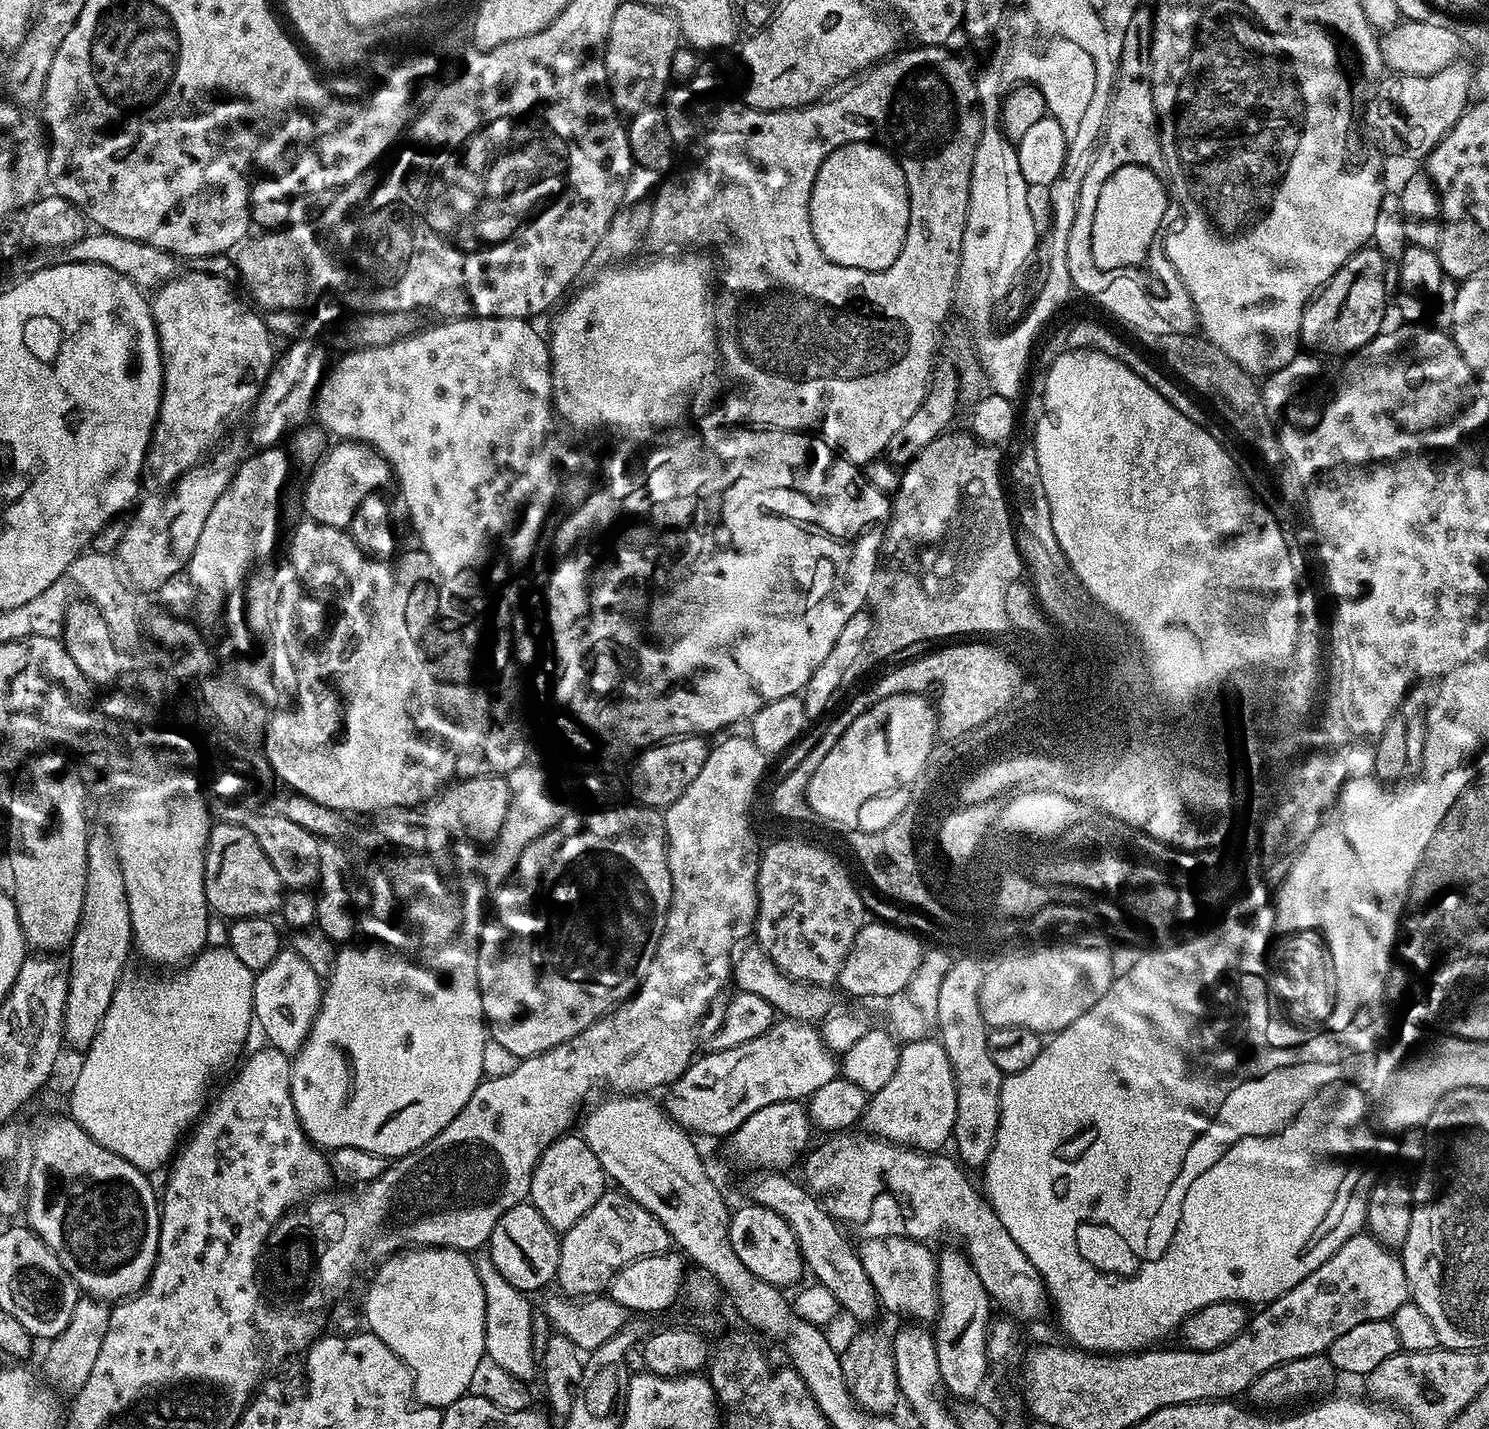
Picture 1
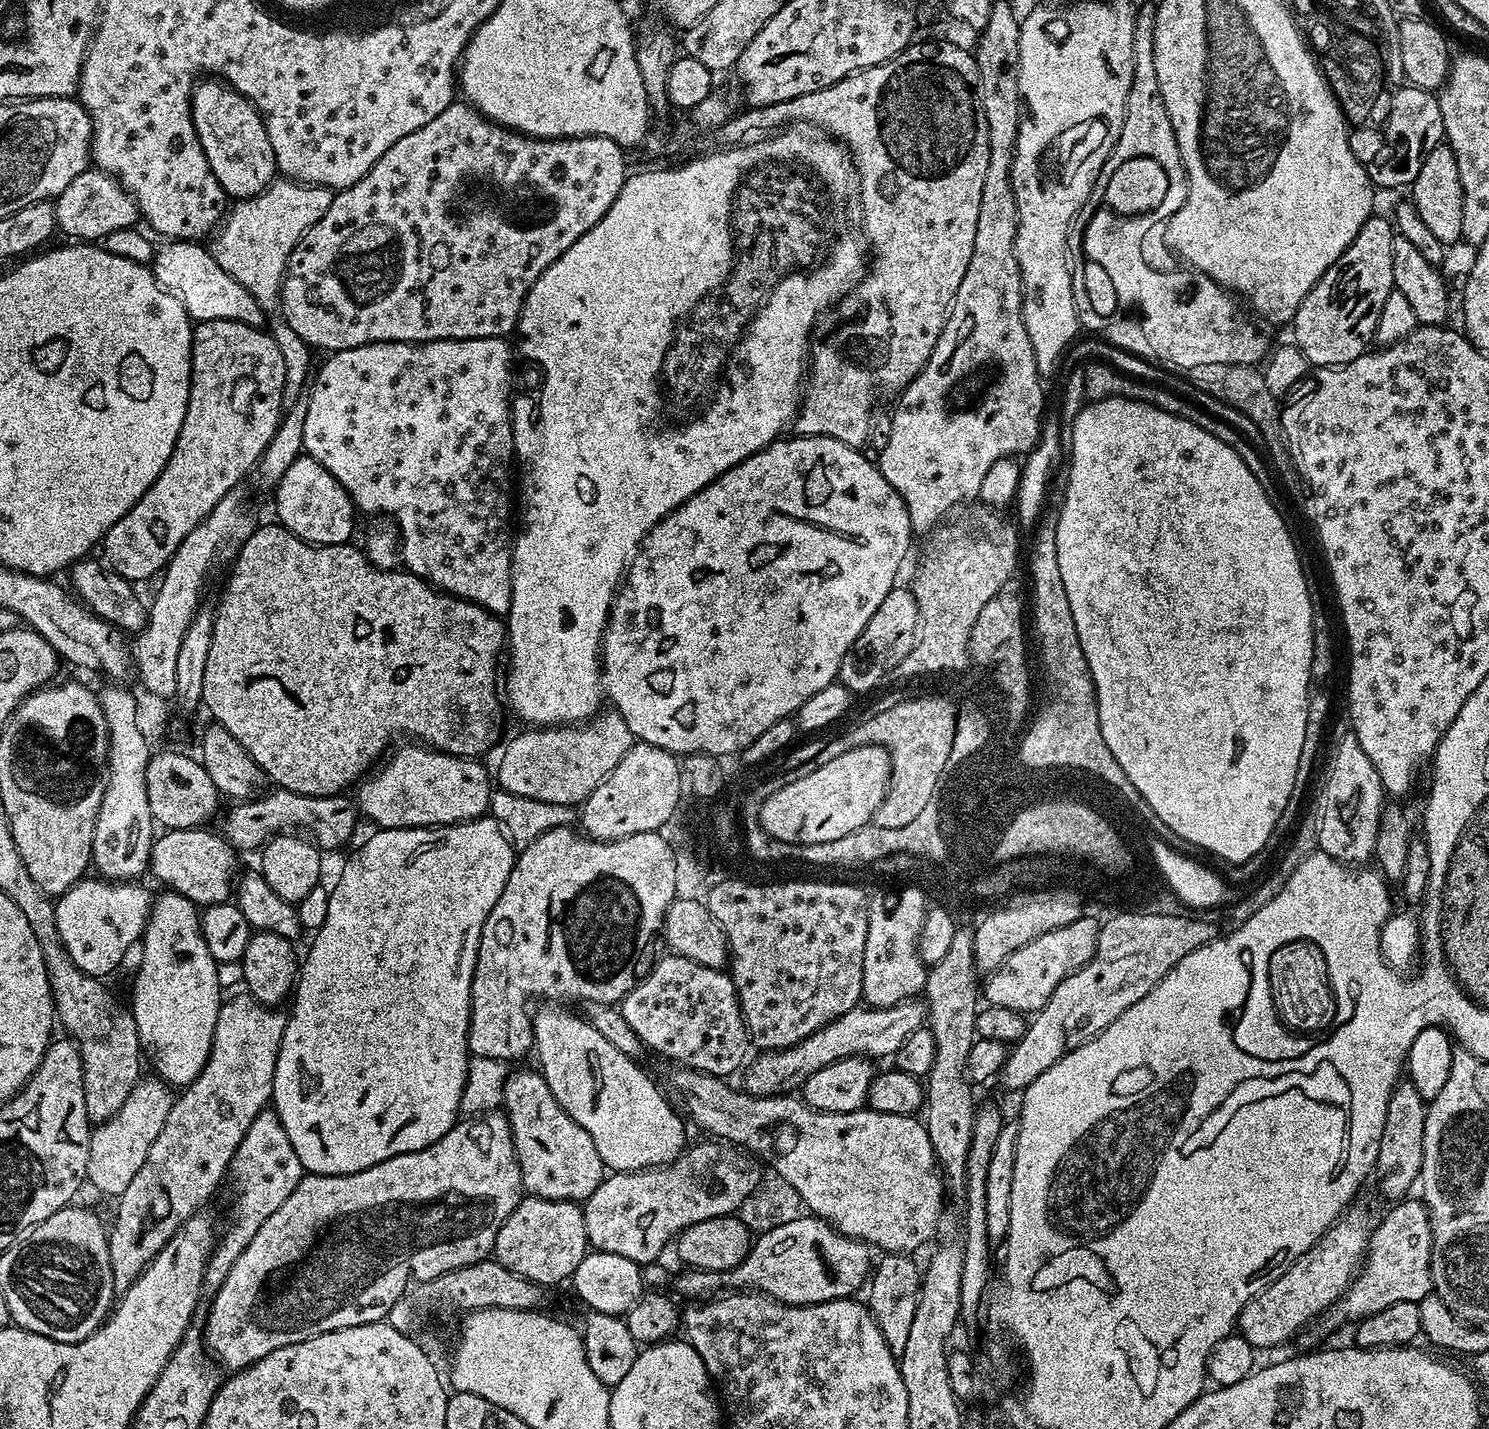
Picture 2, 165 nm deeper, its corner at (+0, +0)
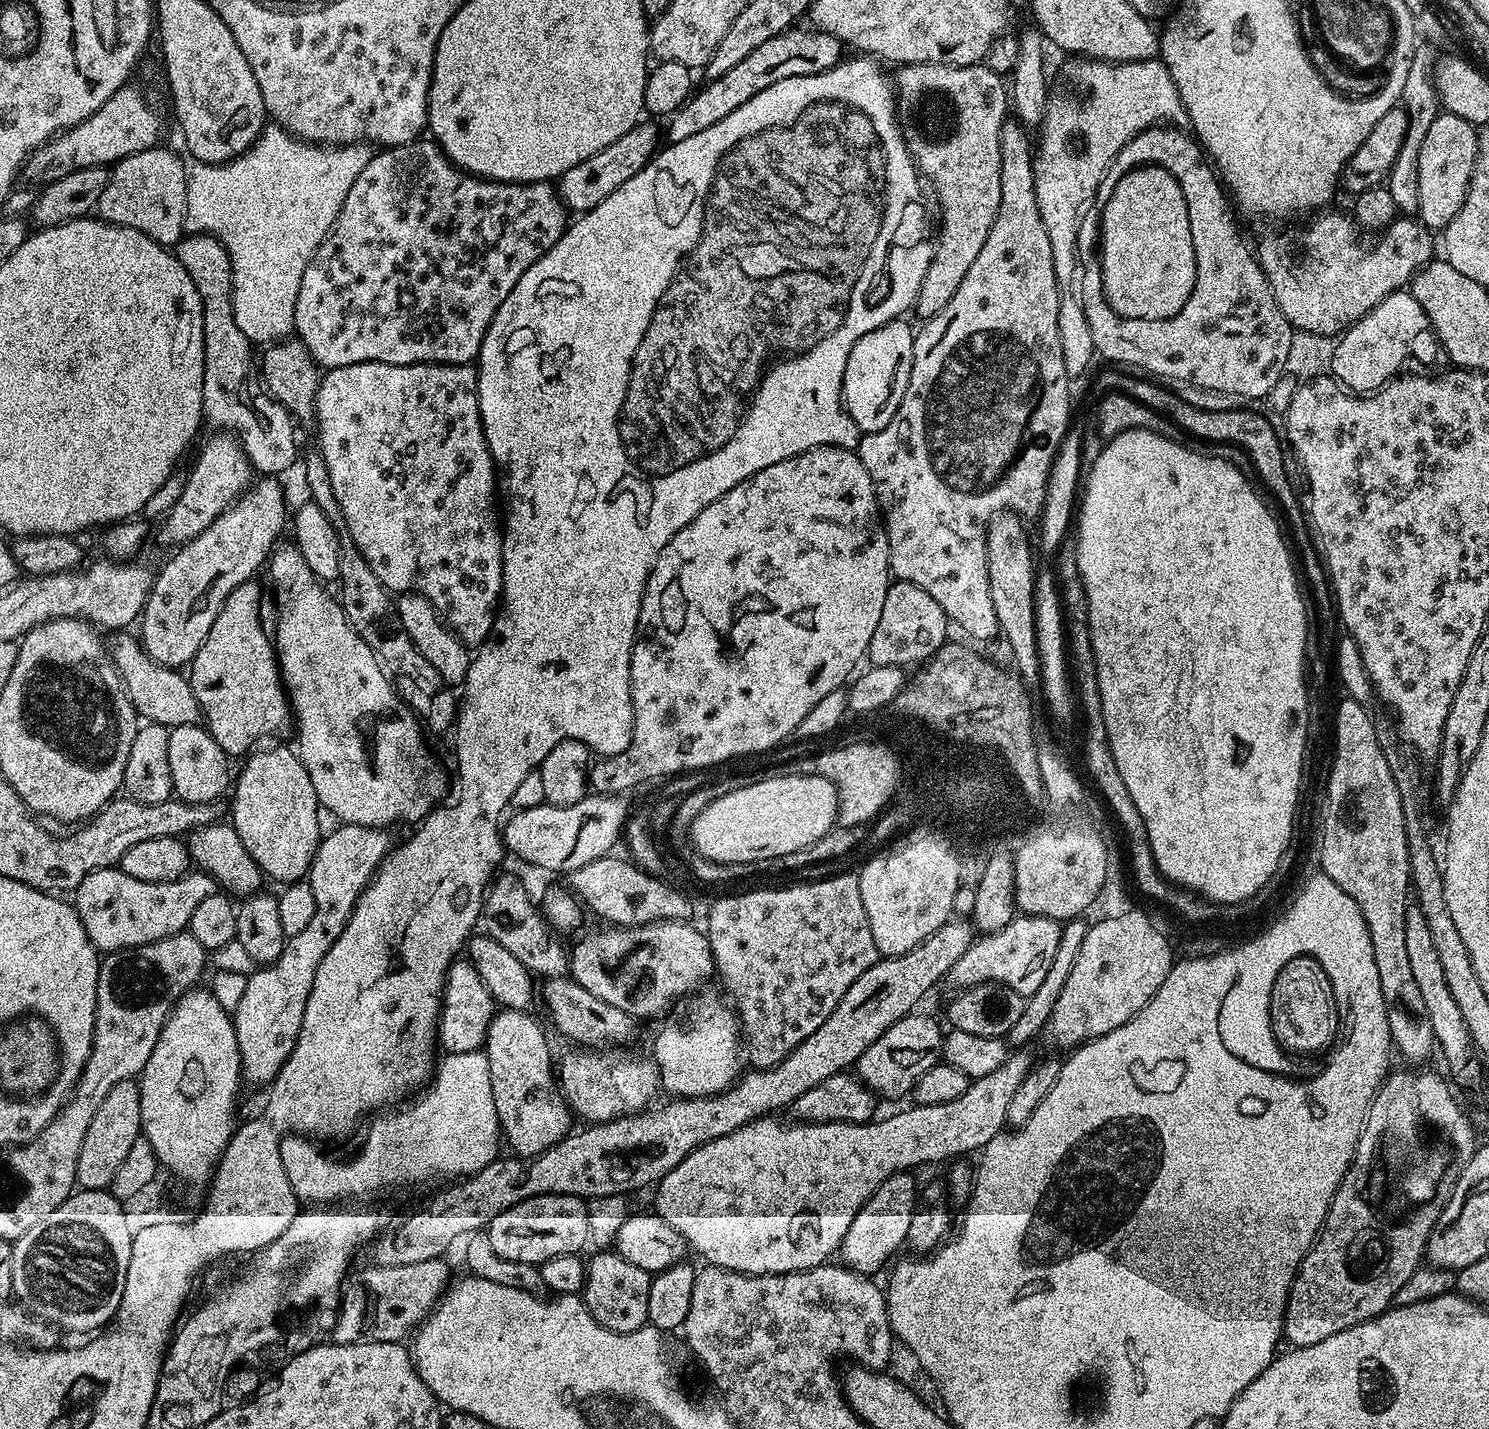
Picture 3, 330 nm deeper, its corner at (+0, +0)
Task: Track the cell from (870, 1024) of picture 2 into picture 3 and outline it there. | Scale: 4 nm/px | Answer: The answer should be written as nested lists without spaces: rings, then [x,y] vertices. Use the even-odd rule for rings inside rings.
[[[1017,915],[1002,930],[983,935],[950,966],[946,984],[952,990],[973,988],[979,984],[1005,984],[1010,990],[1018,990],[1027,998],[1038,990],[1038,985],[1050,971],[1050,962],[1054,962],[1054,954],[1058,951],[1061,925],[1050,918],[1041,916]]]

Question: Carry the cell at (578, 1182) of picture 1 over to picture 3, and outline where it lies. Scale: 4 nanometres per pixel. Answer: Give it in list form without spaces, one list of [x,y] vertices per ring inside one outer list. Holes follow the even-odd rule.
[[[518,1008],[497,1011],[482,1049],[490,1062],[490,1086],[494,1089],[494,1106],[498,1110],[503,1139],[520,1158],[541,1156],[547,1148],[569,1135],[574,1121],[554,1071],[548,1036],[532,1014]]]

